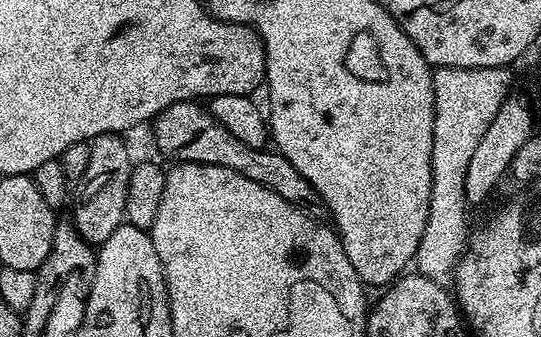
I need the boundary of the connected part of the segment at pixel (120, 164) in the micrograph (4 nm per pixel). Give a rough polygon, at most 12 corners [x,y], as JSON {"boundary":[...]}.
{"boundary":[[118,133],[89,142],[72,223],[103,243],[125,220],[133,159]]}

